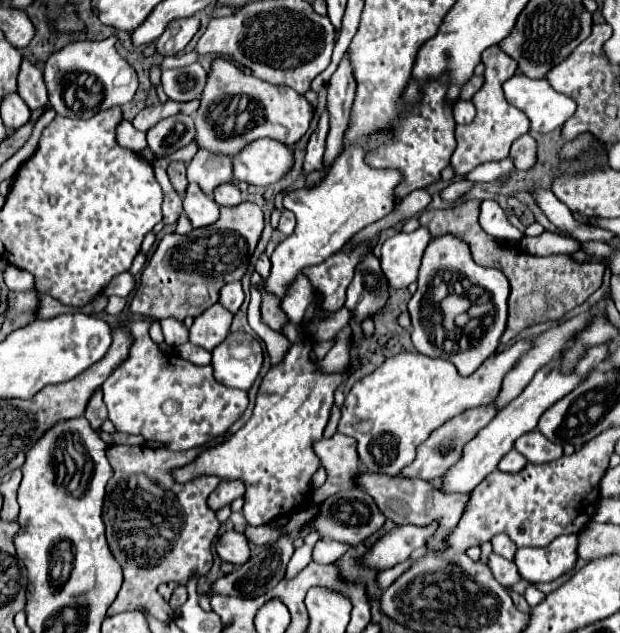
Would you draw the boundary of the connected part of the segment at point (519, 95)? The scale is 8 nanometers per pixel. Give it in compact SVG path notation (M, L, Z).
M515 73L503 83L505 99L521 109L533 131L549 133L559 129L577 109L575 101L563 93L551 89L547 79L529 79L523 73Z

